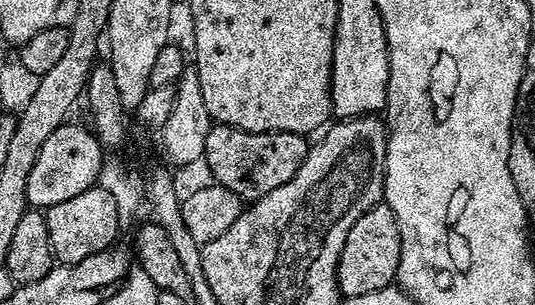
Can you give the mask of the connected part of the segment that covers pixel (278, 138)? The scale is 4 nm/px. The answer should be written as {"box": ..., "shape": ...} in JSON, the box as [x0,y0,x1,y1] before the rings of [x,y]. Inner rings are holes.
{"box":[204,125,311,201],"shape":[[[214,125],[208,133],[204,164],[217,186],[236,193],[244,201],[253,201],[272,193],[272,189],[280,189],[284,181],[292,181],[310,149],[311,144],[304,135],[287,131],[256,133],[242,131],[239,127]]]}

